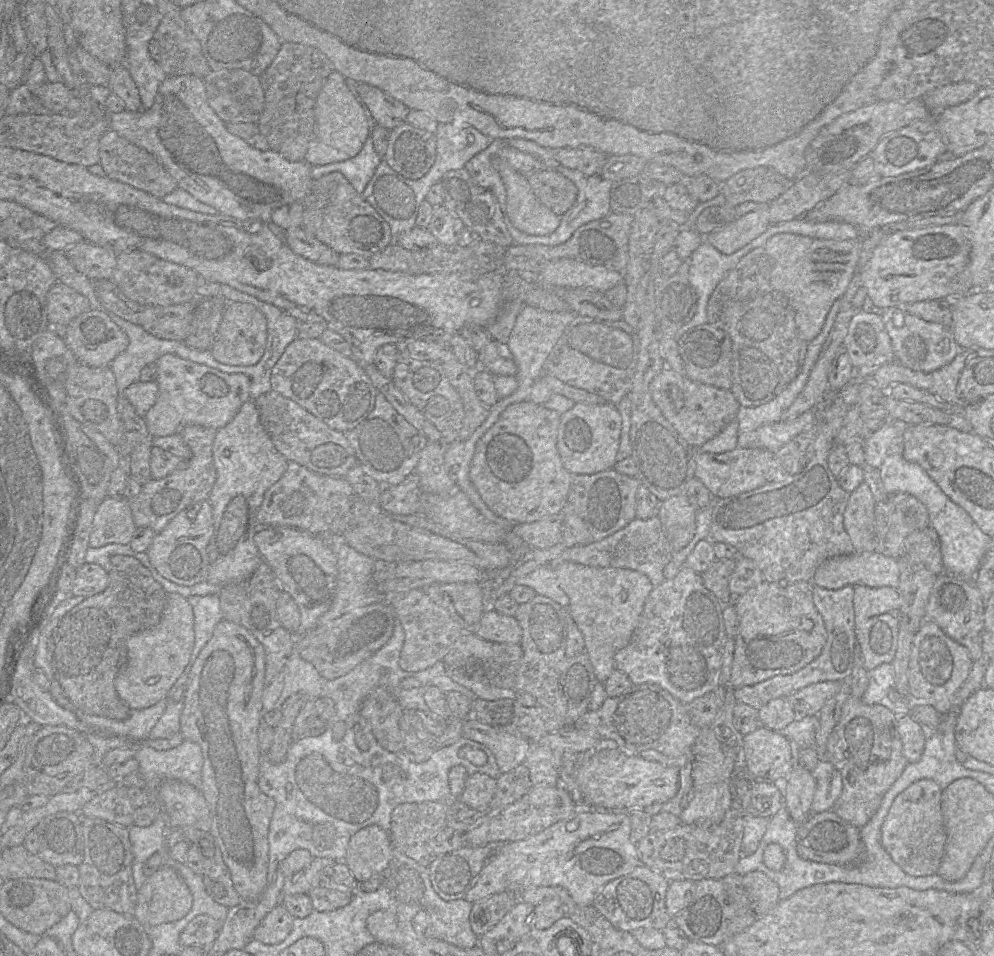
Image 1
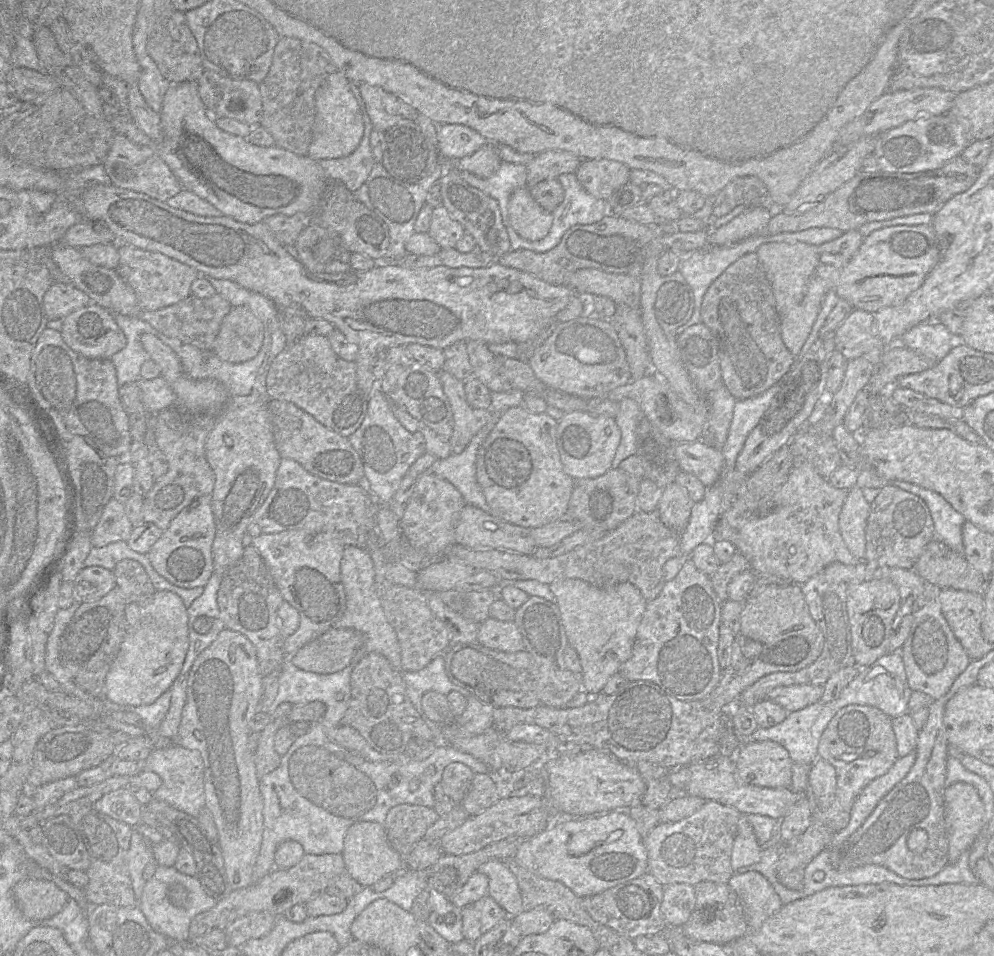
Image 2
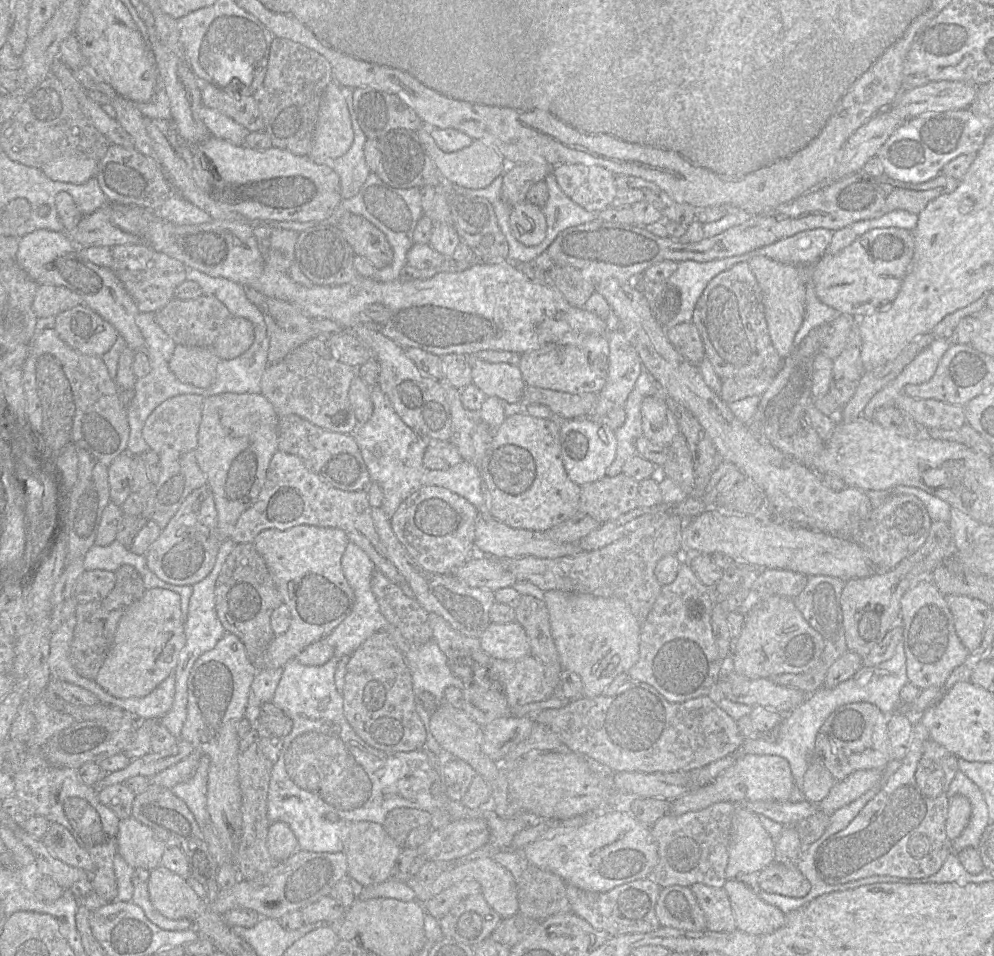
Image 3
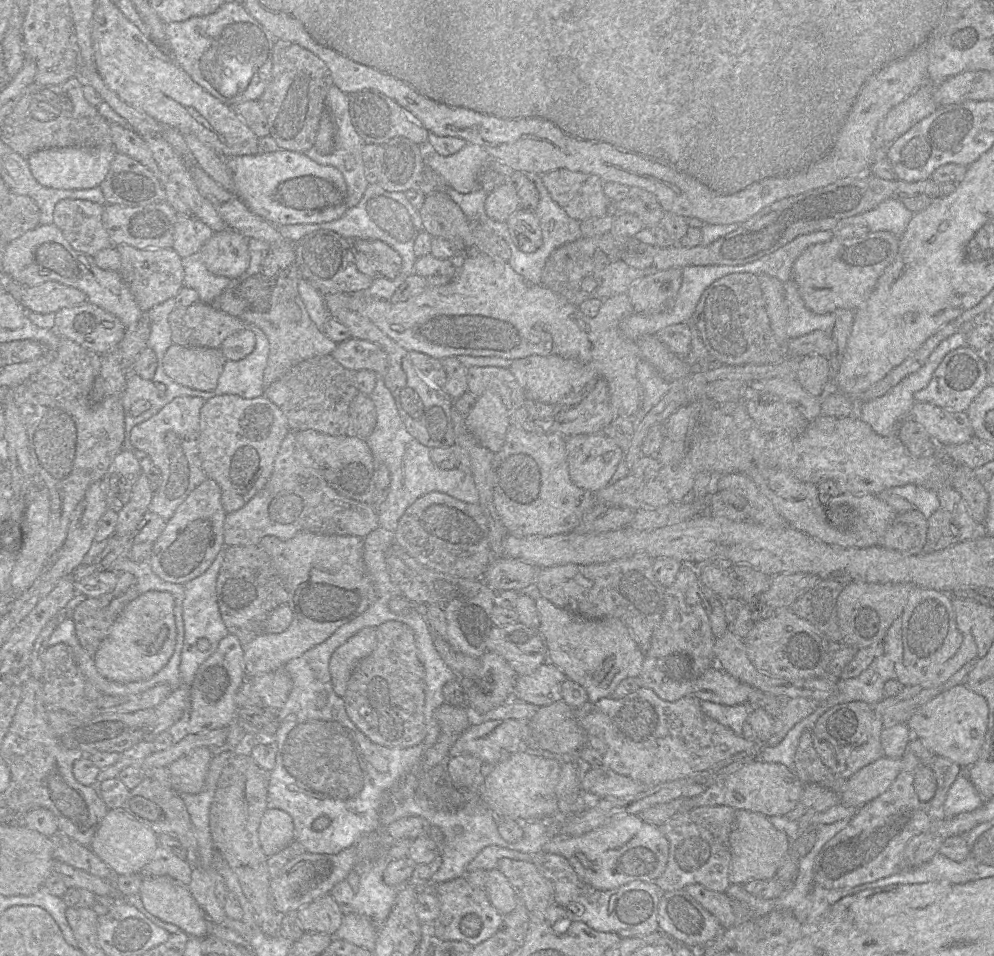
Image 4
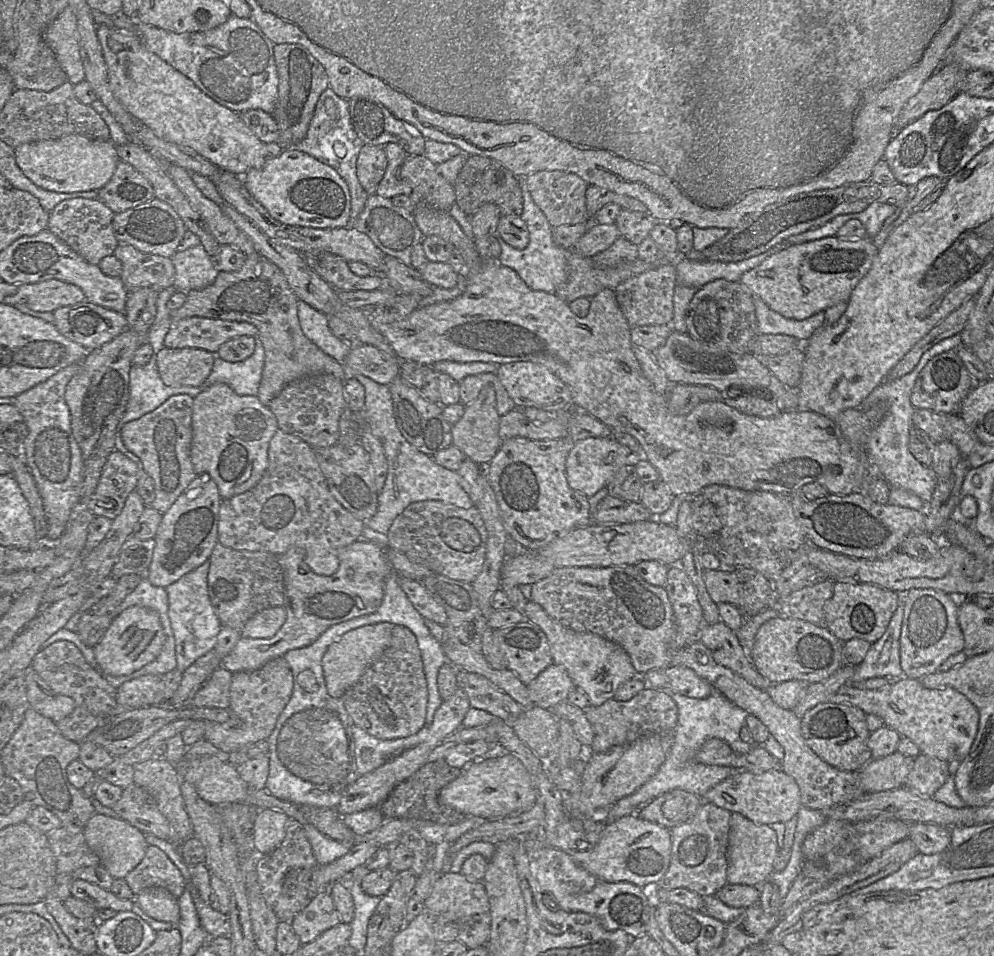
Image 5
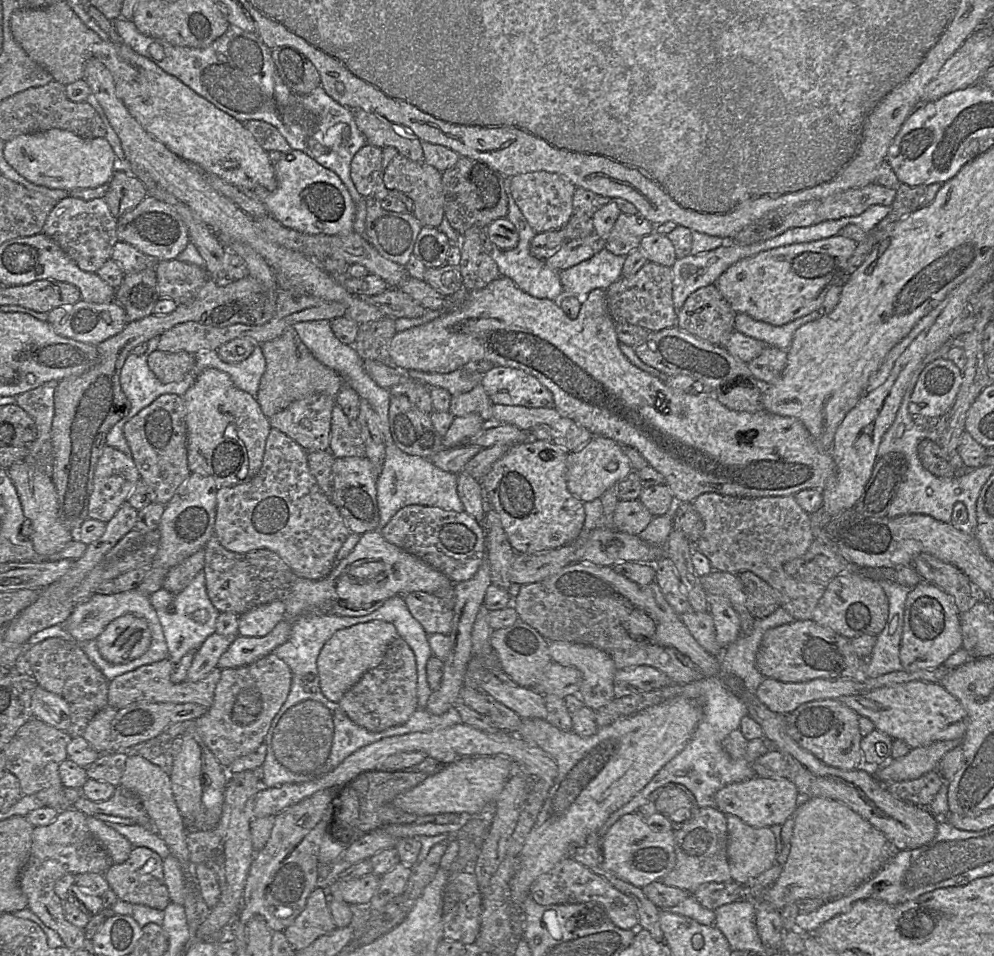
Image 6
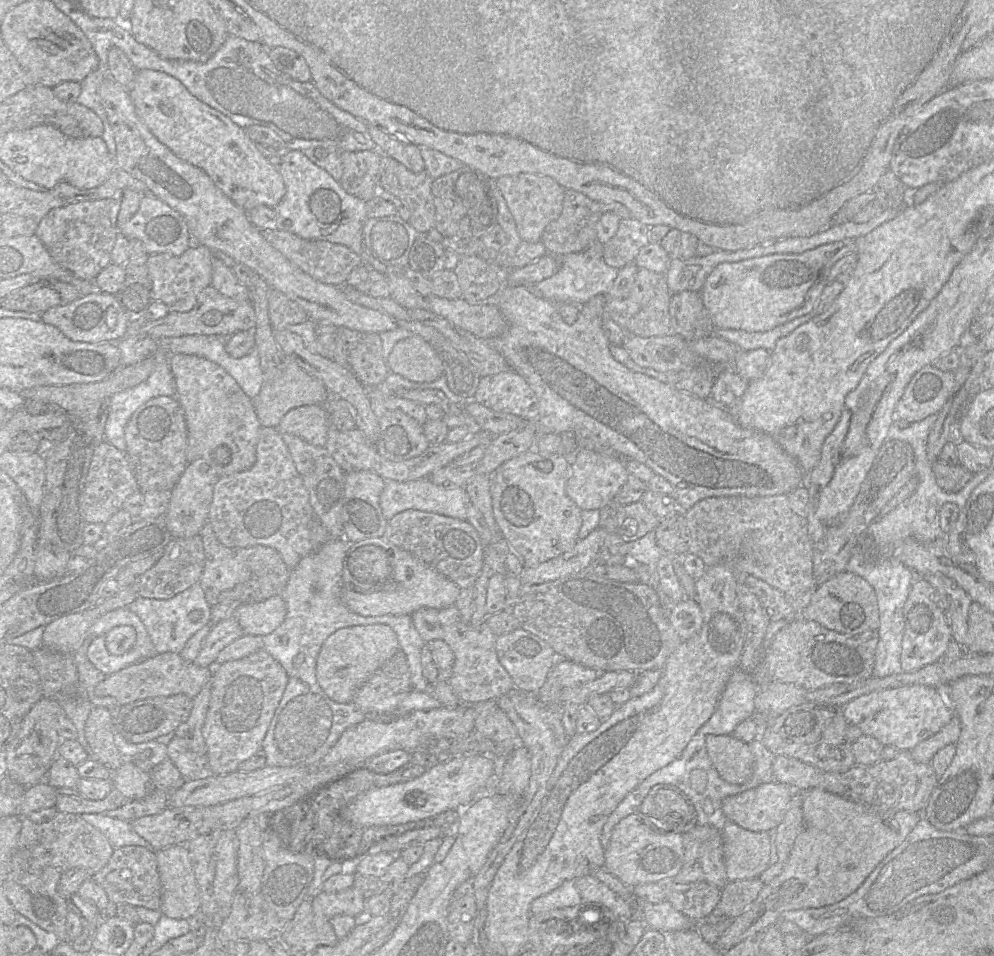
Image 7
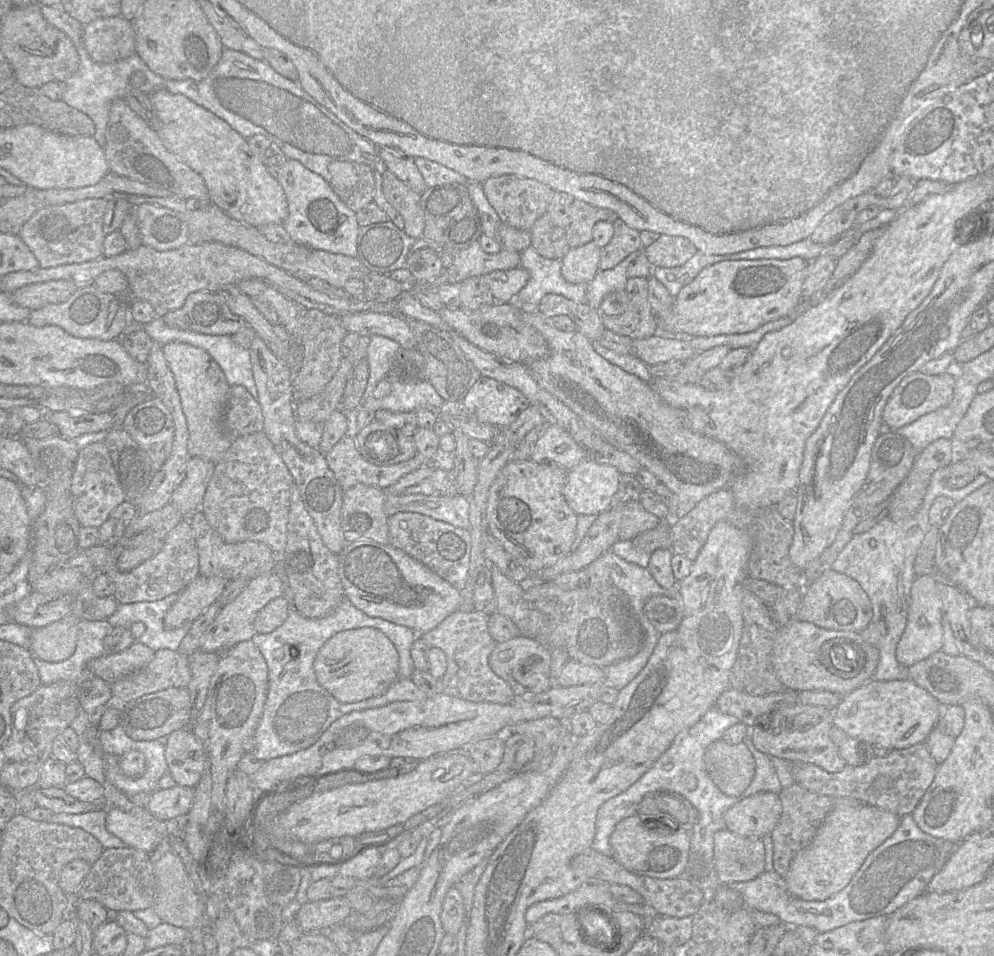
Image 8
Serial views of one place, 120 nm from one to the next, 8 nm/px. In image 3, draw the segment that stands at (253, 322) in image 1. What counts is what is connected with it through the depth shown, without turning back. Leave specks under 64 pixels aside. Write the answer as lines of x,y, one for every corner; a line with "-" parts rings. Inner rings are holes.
232,316
225,321
212,347
221,360
231,360
245,353
253,342
252,322

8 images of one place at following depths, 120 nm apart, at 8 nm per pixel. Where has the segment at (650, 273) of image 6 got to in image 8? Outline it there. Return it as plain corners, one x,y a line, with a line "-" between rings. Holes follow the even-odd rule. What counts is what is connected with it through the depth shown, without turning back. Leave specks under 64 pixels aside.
644,277
628,278
625,290
629,296
627,310
616,316
602,315
605,328
633,340
662,334
648,301
648,280

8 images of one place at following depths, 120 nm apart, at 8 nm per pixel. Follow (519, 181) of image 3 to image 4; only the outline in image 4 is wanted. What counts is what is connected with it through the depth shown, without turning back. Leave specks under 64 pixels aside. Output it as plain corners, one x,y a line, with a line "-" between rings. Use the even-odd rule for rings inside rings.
505,183
497,187
485,200
486,215
498,222
506,222
518,209
519,198
513,183

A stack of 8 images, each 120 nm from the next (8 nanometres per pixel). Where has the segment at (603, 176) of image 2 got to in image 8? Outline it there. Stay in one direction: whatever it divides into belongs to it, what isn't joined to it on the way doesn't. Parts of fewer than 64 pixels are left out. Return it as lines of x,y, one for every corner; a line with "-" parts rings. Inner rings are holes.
516,175
491,177
482,183
482,187
501,222
521,230
531,230
536,220
546,211
554,193
554,190
537,180

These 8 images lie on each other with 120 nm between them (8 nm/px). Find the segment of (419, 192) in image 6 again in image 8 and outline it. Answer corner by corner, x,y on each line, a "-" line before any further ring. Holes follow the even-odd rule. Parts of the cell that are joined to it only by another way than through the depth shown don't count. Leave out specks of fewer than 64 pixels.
389,170
380,175
382,175
382,192
385,199
403,219
403,232
414,239
420,238
424,228
423,213
420,208
421,194
411,190

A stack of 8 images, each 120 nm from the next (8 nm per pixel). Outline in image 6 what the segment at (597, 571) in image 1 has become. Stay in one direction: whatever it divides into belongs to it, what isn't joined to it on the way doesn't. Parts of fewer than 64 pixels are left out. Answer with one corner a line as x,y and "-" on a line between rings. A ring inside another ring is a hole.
553,641
549,642
549,654
554,663
574,667
581,672
582,683
578,695
584,706
596,711
614,699
614,676
617,669
613,659
606,652
589,645

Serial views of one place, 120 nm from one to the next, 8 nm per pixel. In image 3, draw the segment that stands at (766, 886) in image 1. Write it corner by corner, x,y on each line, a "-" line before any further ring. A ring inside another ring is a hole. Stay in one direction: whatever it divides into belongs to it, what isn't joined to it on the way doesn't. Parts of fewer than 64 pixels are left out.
727,879
723,887
730,900
737,930
761,936
772,933
785,924
786,915
759,898
745,883

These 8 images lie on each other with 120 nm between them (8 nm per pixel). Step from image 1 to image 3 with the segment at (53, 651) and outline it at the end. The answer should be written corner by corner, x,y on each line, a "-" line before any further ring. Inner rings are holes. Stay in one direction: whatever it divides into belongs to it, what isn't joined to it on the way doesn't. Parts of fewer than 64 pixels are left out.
122,565
114,573
115,585
109,594
101,600
78,603
74,613
76,625
70,645
70,661
80,676
90,680
96,679
107,657
122,615
146,591
143,580
134,567

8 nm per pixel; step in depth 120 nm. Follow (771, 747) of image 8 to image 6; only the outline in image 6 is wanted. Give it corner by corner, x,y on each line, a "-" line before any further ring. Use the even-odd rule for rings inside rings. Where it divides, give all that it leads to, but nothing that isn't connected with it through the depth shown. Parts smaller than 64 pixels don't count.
823,699
800,705
786,715
788,735
803,749
812,753
823,763
842,770
864,766
861,750
862,735
859,715
841,700

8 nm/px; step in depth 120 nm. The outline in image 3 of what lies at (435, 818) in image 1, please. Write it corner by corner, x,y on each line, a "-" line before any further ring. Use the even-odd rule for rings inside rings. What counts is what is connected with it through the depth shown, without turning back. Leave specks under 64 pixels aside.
395,808
391,810
383,824
387,834
401,847
413,829
429,825
432,814
414,808

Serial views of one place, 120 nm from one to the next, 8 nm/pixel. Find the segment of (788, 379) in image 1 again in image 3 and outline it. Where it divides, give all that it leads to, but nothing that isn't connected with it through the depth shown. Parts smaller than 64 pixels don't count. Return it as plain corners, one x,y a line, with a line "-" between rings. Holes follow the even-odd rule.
741,262
716,275
699,297
692,317
716,375
722,380
729,377
756,376
764,370
780,370
783,359
774,348
765,318
762,293
749,262

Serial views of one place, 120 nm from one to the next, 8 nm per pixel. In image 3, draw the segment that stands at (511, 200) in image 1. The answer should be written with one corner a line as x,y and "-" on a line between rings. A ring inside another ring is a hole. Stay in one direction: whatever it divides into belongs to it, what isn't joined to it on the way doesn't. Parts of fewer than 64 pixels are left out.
523,201
512,207
509,224
513,236
526,246
539,245
546,236
546,217
537,205

